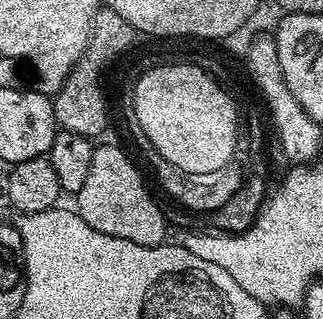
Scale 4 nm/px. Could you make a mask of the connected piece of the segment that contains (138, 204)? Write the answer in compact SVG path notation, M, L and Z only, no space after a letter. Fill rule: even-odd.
M98 144L93 151L91 171L83 187L75 194L75 211L95 231L115 235L140 245L159 245L166 240L165 217L145 186L145 177L137 165L117 145Z

